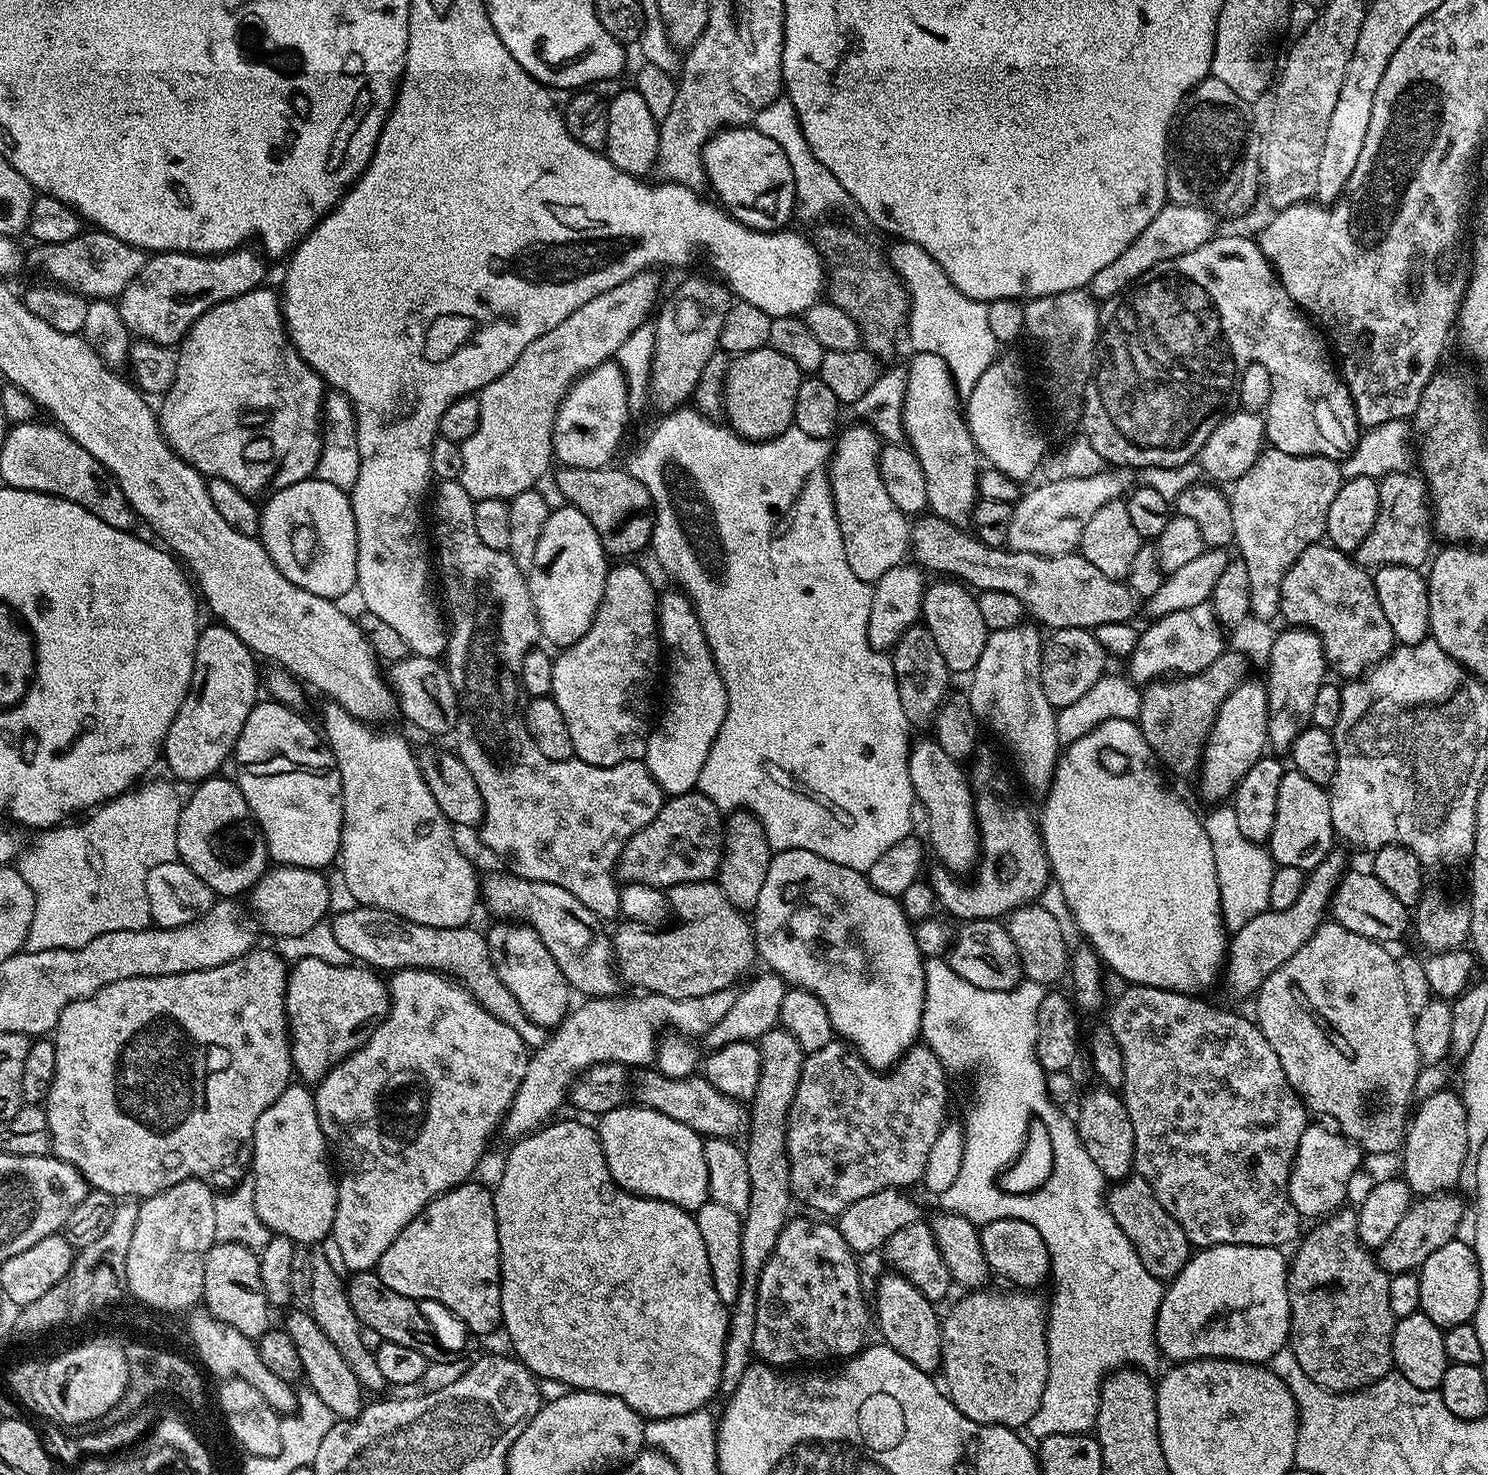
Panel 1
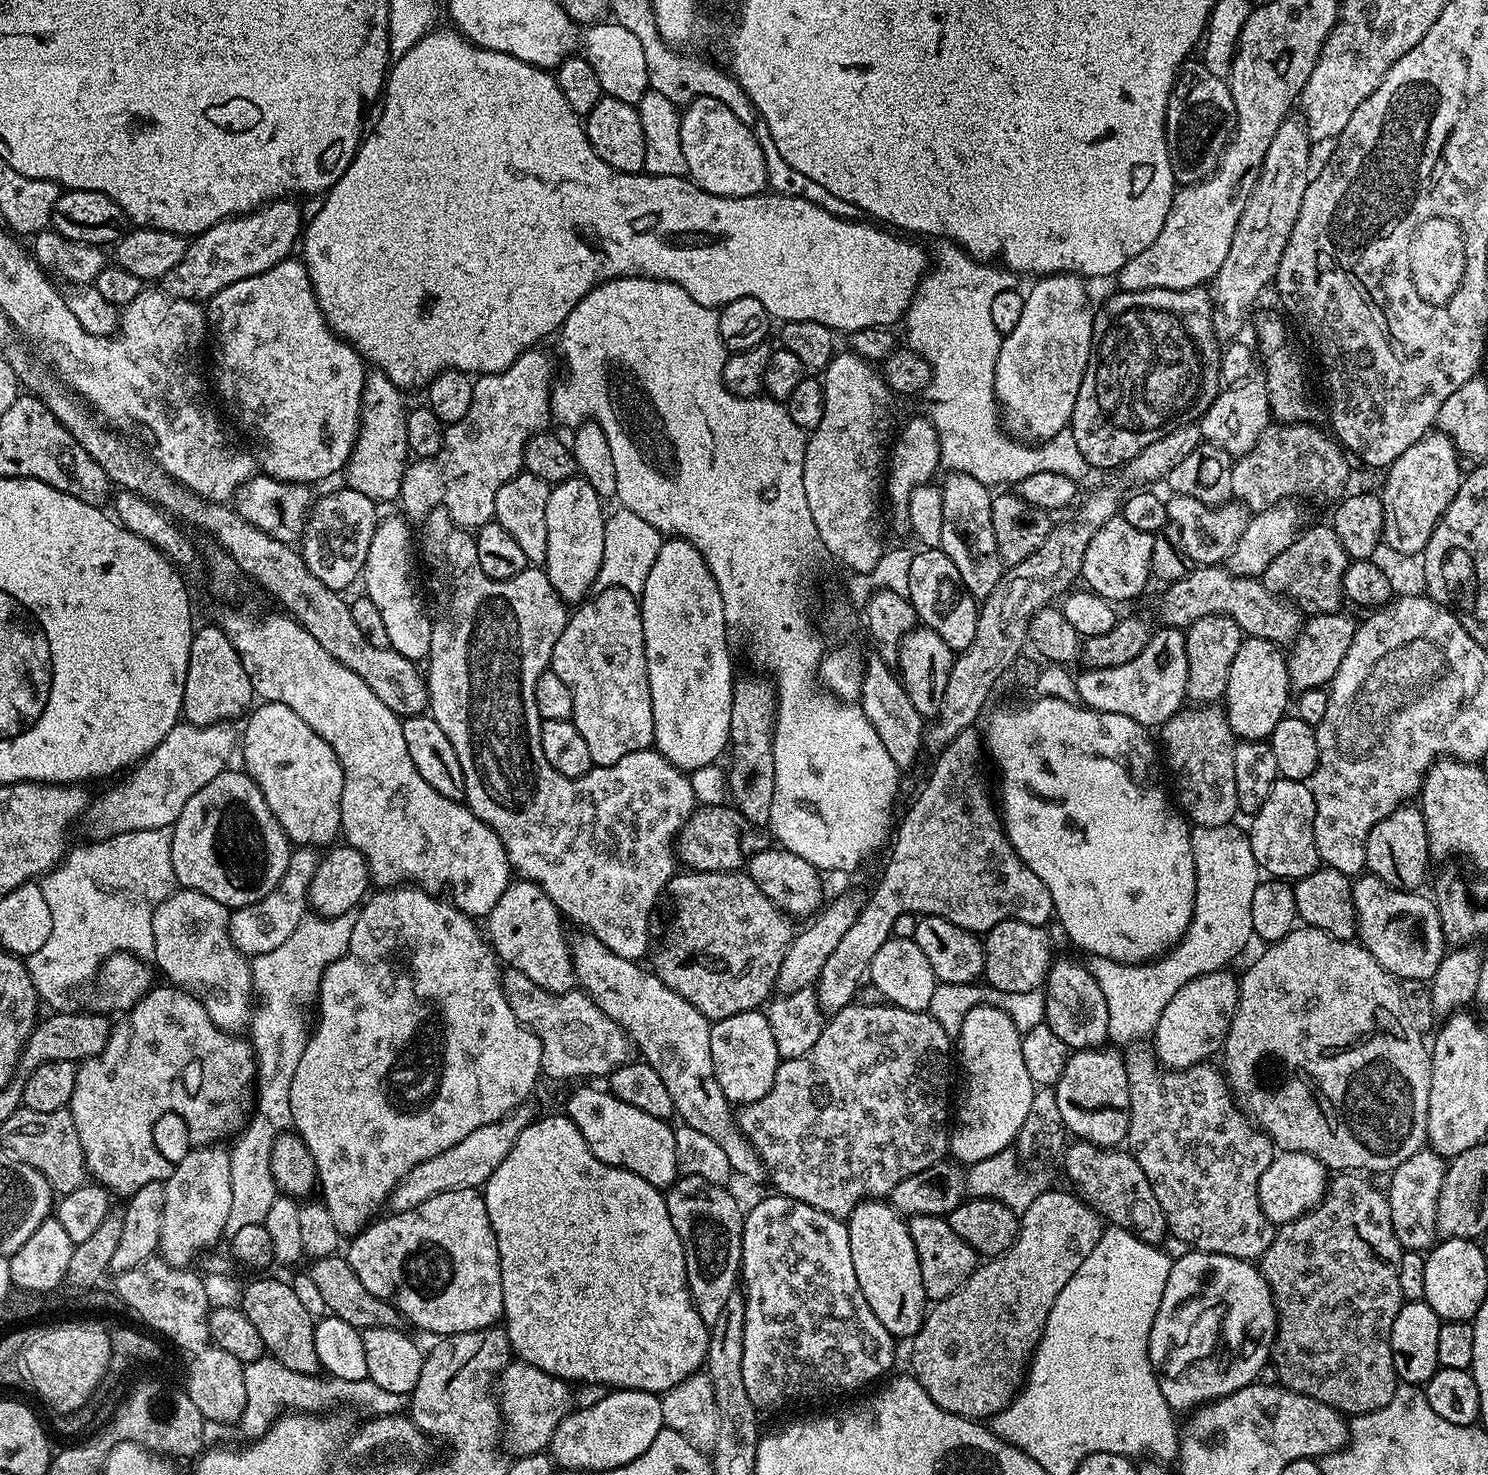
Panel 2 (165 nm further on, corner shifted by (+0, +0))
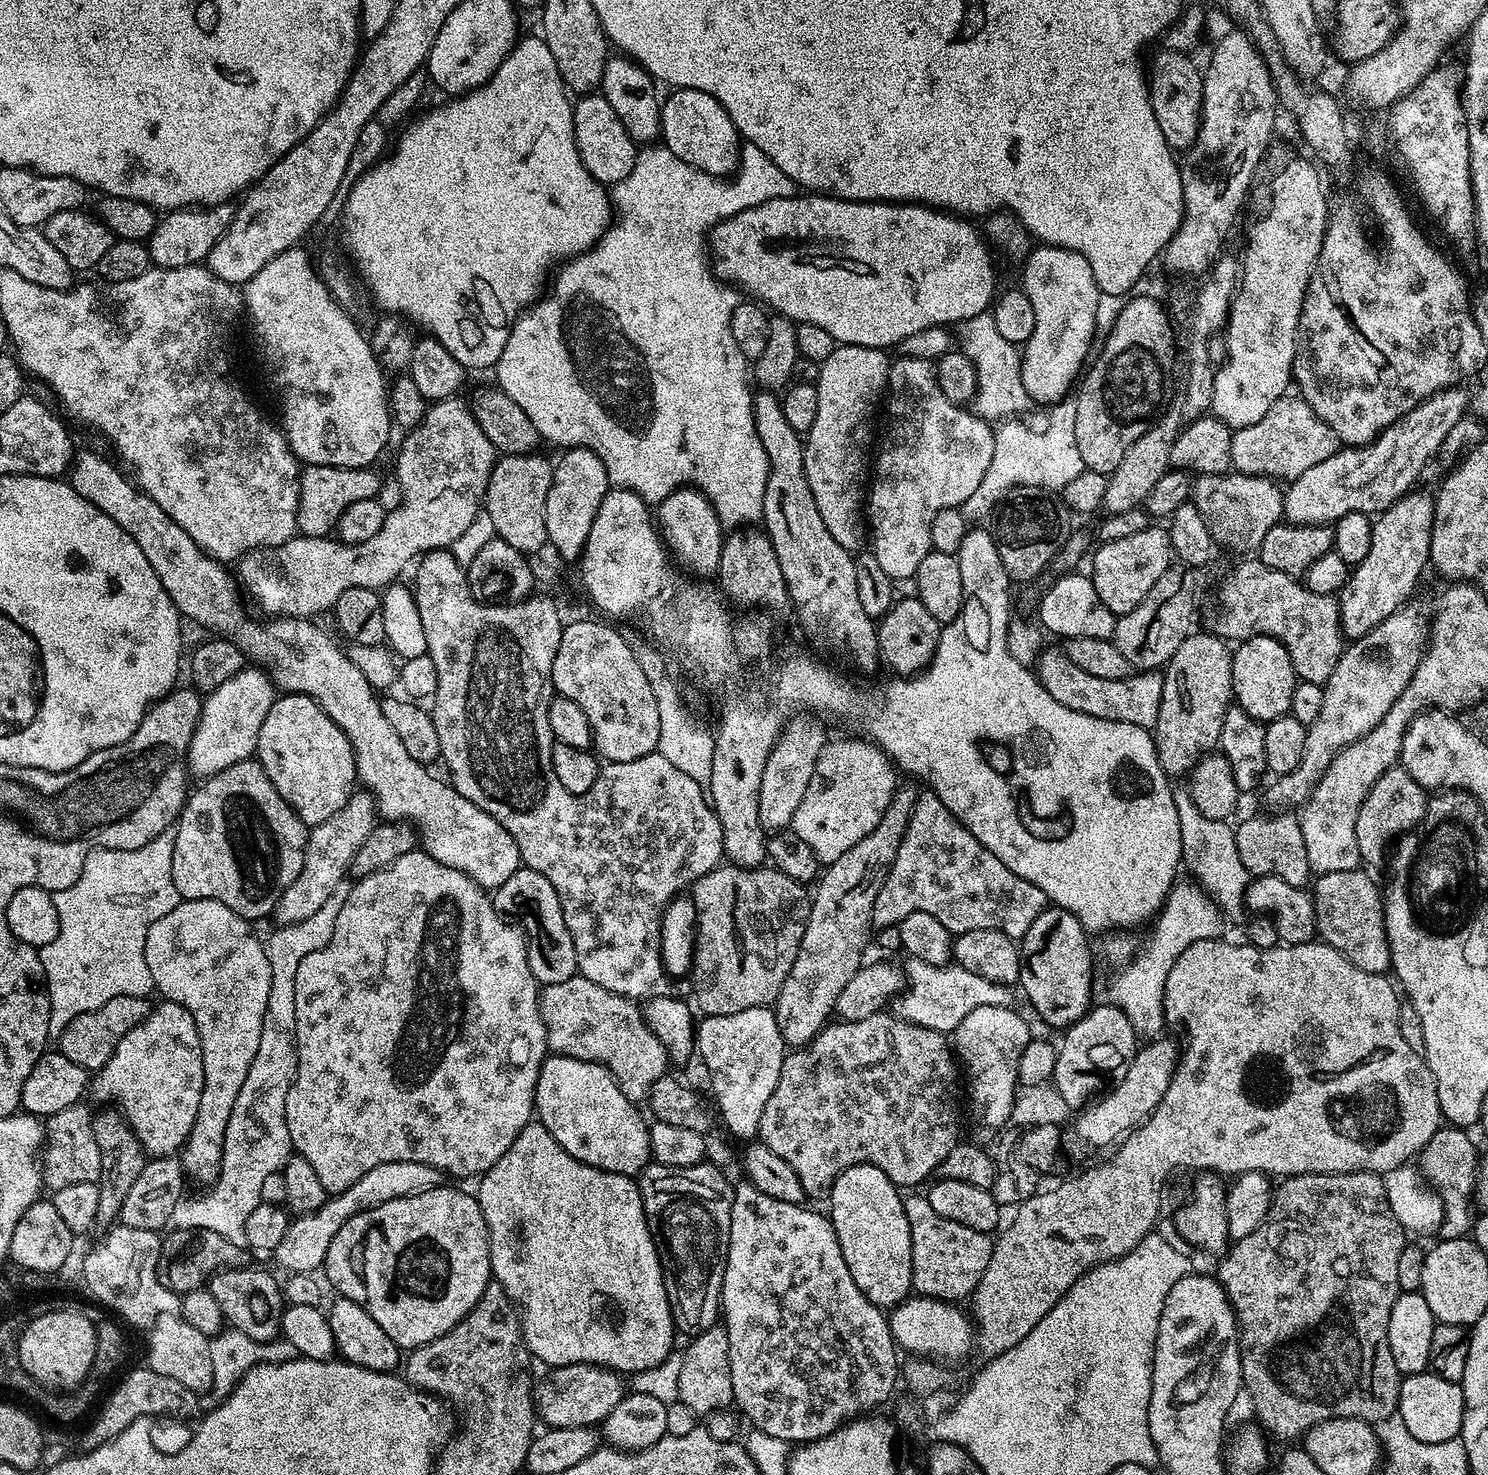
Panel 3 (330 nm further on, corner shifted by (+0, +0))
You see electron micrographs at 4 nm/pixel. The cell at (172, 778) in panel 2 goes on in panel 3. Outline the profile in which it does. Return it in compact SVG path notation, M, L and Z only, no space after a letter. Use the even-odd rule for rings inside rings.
M246 666L215 691L203 697L200 721L190 738L188 770L193 777L207 778L255 755L263 719L276 697L271 677L259 667Z

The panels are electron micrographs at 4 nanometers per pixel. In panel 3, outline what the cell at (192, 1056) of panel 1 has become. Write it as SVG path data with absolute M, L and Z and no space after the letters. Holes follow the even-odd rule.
M160 1002L153 1007L144 1021L110 1054L106 1066L95 1073L90 1080L90 1096L101 1100L101 1105L115 1106L123 1112L125 1120L140 1139L145 1153L149 1157L173 1156L183 1149L188 1140L194 1122L201 1115L202 1090L204 1089L204 1071L202 1070L202 1046L198 1038L198 1026L194 1018L190 1018L190 1010L171 1002Z

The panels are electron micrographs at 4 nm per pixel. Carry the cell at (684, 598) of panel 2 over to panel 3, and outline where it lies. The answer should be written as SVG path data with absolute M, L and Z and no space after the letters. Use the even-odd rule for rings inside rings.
M685 486L674 489L655 509L654 516L669 553L685 573L693 572L696 576L717 575L726 532L712 503L699 488Z

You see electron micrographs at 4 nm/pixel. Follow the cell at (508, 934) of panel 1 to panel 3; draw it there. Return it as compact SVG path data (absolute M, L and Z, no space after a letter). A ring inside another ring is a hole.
M521 866L517 872L510 874L510 878L506 878L506 882L502 882L500 888L491 893L491 897L492 905L501 916L518 921L524 939L528 942L530 974L534 974L537 985L566 982L566 978L577 975L574 938L570 938L570 930L562 914L562 902L558 902L558 894L554 886L550 886L549 880Z

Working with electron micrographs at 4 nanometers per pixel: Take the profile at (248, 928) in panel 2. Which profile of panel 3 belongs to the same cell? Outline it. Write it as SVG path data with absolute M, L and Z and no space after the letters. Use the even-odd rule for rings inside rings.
M356 790L343 804L342 809L315 825L309 831L302 871L275 904L273 921L280 926L292 925L307 920L321 906L324 906L326 899L334 892L336 886L347 877L354 854L376 828L377 823L375 797L363 790Z

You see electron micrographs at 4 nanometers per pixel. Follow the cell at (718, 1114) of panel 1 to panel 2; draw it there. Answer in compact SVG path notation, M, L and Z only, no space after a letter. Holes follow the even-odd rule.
M853 1002L842 1010L831 1013L827 1017L822 1034L818 1034L818 1042L793 1060L781 1060L778 1070L774 1074L774 1086L770 1086L768 1093L758 1102L743 1105L735 1113L736 1122L740 1126L740 1133L752 1143L752 1148L759 1154L760 1160L767 1169L766 1176L781 1197L796 1199L798 1202L808 1203L816 1210L822 1210L828 1215L846 1218L855 1210L861 1200L869 1198L884 1198L910 1174L918 1174L939 1160L949 1155L948 1124L948 1087L952 1084L952 1060L954 1064L954 1040L932 1016L931 1012L915 1012L902 1010L887 1002L880 1004L860 1004Z

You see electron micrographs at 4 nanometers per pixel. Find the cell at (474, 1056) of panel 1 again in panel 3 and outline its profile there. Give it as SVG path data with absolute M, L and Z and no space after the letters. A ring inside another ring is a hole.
M417 850L410 854L402 854L402 858L398 858L398 862L394 862L390 867L378 870L369 876L361 876L351 885L349 897L346 898L345 905L342 906L337 921L334 923L333 936L324 949L314 950L298 965L298 972L294 979L294 1018L296 1019L298 1066L296 1067L296 1081L292 1083L286 1094L286 1126L290 1130L295 1155L306 1158L306 1162L310 1162L311 1169L318 1174L318 1182L322 1182L322 1186L329 1194L344 1192L350 1186L354 1186L354 1182L358 1182L358 1178L362 1178L362 1174L366 1174L370 1170L374 1170L374 1166L382 1166L386 1162L422 1162L426 1166L437 1168L442 1174L448 1175L449 1172L452 1176L479 1177L490 1171L498 1162L498 1158L502 1158L502 1154L506 1154L506 1150L510 1150L514 1138L518 1138L521 1130L533 1119L538 1074L540 1067L544 1065L545 1056L549 1055L549 1050L546 1026L540 1017L540 988L534 974L530 974L528 942L524 939L523 931L515 923L509 922L496 911L495 906L492 905L492 897L485 889L474 883L466 874L430 858L430 854L426 851Z

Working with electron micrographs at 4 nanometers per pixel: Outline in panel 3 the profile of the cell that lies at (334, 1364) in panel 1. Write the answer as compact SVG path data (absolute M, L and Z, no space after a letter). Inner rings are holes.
M255 1266L247 1268L229 1268L217 1272L211 1277L208 1289L218 1302L219 1309L224 1314L227 1325L254 1341L271 1343L276 1336L279 1337L280 1318L283 1313L284 1299L278 1280L264 1270Z

